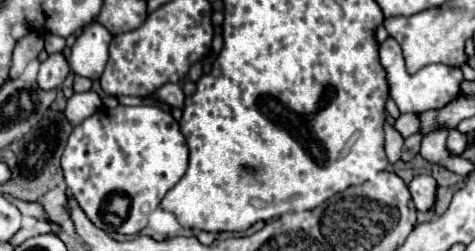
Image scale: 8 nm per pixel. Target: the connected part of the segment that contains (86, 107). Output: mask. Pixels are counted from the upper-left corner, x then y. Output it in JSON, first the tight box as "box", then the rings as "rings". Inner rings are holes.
{"box":[65,91,101,125],"rings":[[[95,91],[75,93],[67,99],[65,117],[71,121],[71,125],[79,125],[85,117],[91,117],[97,109],[101,109],[101,99]]]}

